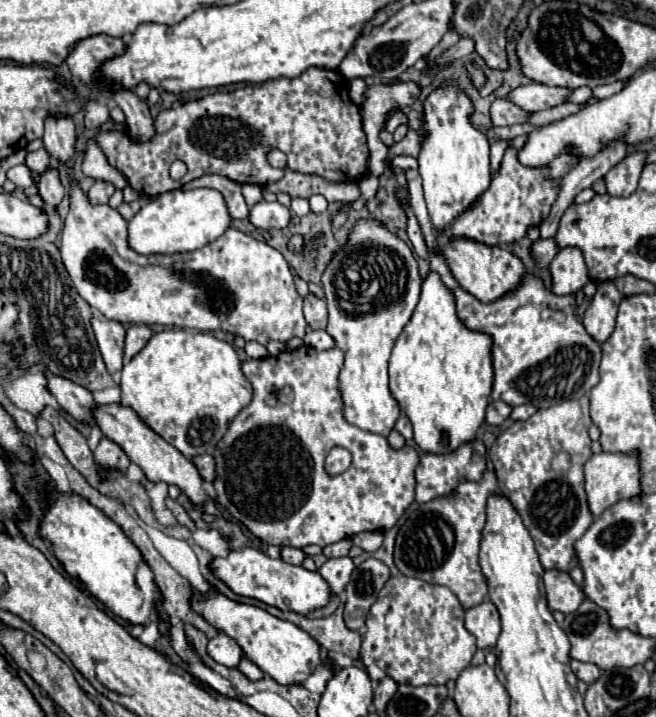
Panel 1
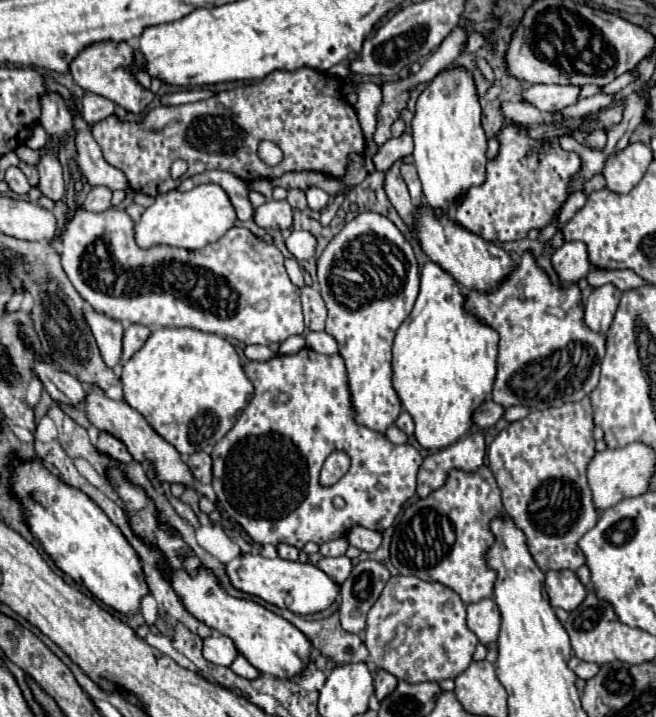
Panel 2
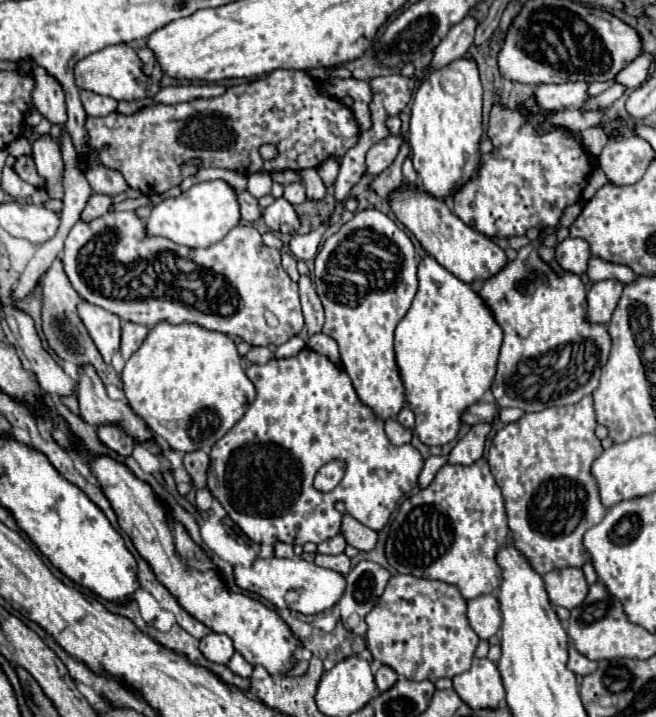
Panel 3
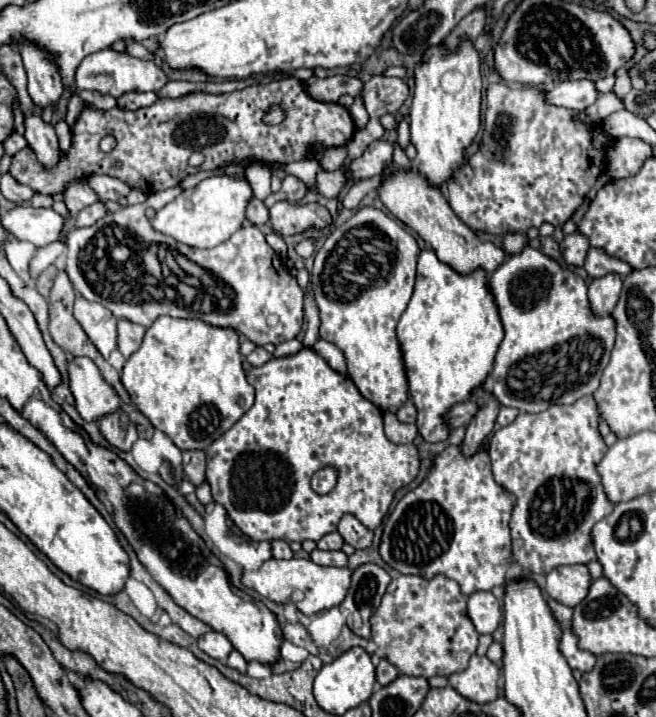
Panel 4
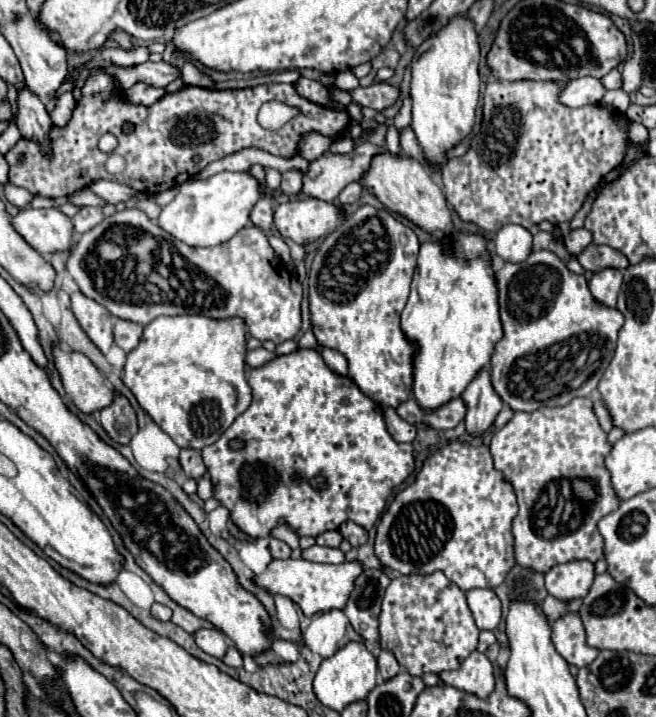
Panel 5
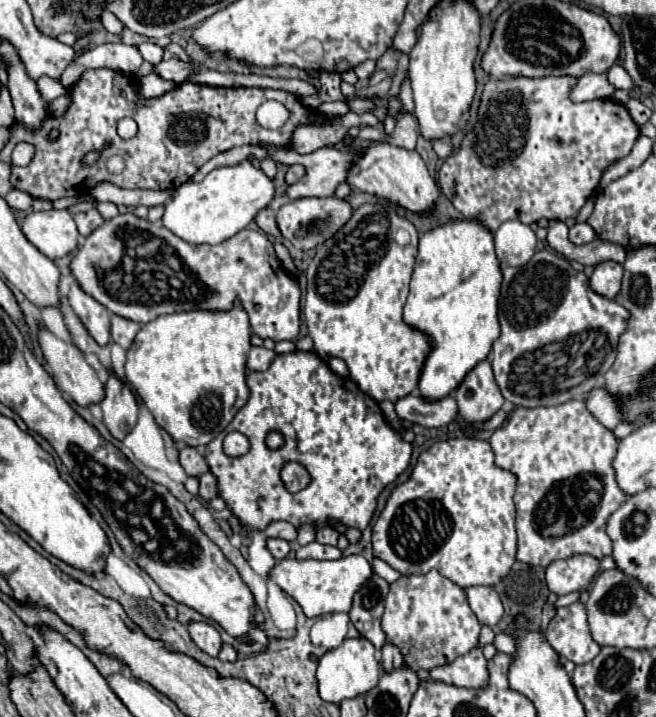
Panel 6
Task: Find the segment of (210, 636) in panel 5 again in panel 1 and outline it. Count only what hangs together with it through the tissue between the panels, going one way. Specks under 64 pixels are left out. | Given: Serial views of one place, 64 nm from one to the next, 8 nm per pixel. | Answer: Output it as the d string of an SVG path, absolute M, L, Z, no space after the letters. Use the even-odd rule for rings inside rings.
M218 632L212 640L208 640L208 656L218 664L234 668L244 654L242 648L230 636Z

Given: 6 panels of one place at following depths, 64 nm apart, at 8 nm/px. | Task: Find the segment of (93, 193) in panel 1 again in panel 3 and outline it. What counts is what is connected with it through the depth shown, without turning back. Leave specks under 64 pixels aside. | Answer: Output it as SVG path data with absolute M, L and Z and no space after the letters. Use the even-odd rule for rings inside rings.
M94 194L94 196L90 198L90 202L88 202L88 206L82 210L80 220L82 220L82 222L90 222L90 220L94 220L94 218L104 216L108 210L110 210L110 198L104 196L104 194Z

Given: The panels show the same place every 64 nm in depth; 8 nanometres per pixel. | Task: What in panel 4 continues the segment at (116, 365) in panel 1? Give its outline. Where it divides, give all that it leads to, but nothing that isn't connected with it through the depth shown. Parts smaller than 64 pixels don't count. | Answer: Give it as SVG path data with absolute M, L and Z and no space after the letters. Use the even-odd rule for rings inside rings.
M76 296L74 316L94 342L98 352L108 358L108 354L116 348L116 318L110 310L100 306L98 302L90 302L84 296Z

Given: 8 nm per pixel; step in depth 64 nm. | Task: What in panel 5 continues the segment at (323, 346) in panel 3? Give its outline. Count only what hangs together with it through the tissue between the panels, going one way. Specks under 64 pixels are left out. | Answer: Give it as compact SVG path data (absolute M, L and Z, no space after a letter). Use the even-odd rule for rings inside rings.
M316 348L316 350L320 352L320 356L324 358L324 362L326 362L336 374L340 374L340 376L346 376L346 374L348 374L348 362L346 362L346 358L344 358L340 352L330 350L330 348Z

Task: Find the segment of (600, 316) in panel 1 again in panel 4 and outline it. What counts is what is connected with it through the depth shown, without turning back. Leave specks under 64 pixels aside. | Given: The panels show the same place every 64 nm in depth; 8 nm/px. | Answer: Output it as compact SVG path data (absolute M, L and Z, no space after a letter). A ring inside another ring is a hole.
M616 274L594 278L588 286L590 306L596 314L610 314L618 302L622 290L622 278Z

